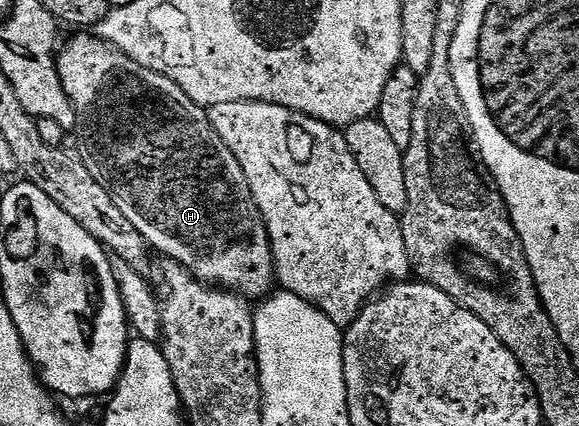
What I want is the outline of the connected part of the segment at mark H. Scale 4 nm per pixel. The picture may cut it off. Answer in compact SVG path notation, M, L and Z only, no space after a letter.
M97 34L74 35L78 36L72 37L67 45L65 43L59 53L59 72L61 82L78 110L78 124L80 129L82 128L83 138L86 139L84 159L88 170L92 170L92 178L96 178L96 182L100 182L100 186L104 186L108 190L108 194L112 194L112 202L116 202L116 206L120 206L120 211L124 213L124 218L128 218L128 222L132 222L132 226L136 226L136 230L140 230L140 234L151 249L157 253L158 251L163 252L163 257L183 264L192 275L211 286L237 292L238 295L245 296L251 302L264 301L276 288L274 250L268 226L260 214L260 206L256 206L256 198L252 198L252 186L248 186L248 178L244 174L244 169L240 167L240 162L236 162L236 154L232 154L232 150L228 150L228 146L224 146L224 138L220 138L220 134L216 134L210 121L209 111L194 102L176 82L172 82L171 78L157 73L156 70L148 70L148 66L140 66L140 62L128 58L128 54L124 54L119 48L114 47L110 41L103 40Z

